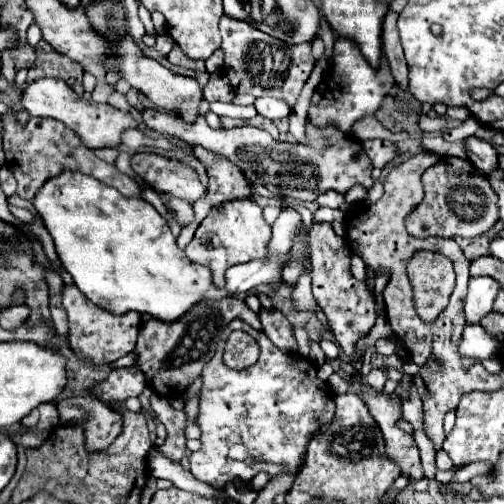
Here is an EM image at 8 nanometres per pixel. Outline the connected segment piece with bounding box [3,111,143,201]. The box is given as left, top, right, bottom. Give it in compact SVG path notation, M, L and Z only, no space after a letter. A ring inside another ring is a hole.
M19 111L19 113L11 113L11 115L3 115L3 129L5 129L5 133L3 133L3 149L5 149L5 157L7 157L5 165L13 171L15 179L17 179L17 195L21 199L27 199L27 201L35 199L35 191L39 191L39 187L43 187L43 183L47 179L51 179L55 175L61 175L65 169L79 171L83 175L91 175L97 181L101 181L101 183L105 183L109 187L115 187L125 197L139 197L139 199L143 199L139 185L131 177L127 177L121 171L117 171L115 165L109 165L109 163L97 159L95 153L89 147L83 147L83 141L79 139L79 135L75 135L75 131L71 131L63 123L59 123L55 119L39 119L39 117L27 115L27 111Z

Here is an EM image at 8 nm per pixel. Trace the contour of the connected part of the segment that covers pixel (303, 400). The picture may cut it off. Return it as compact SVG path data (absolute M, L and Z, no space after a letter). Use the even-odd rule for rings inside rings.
M235 319L231 325L225 327L219 343L217 343L217 353L213 355L213 359L205 365L203 369L203 387L201 387L201 403L199 403L199 417L197 417L197 425L201 427L201 449L191 453L191 473L195 479L211 485L211 487L219 487L221 491L227 487L227 483L235 483L237 479L243 485L249 485L249 481L257 475L257 473L267 473L269 477L281 475L281 473L289 473L289 475L297 475L299 469L305 463L305 455L307 455L307 445L311 441L311 437L327 423L331 423L331 419L335 417L335 401L333 401L333 393L331 387L327 385L327 381L317 377L317 365L301 355L291 355L291 353L283 353L281 349L277 349L261 331L255 331L253 327L249 327L245 321ZM241 329L245 333L249 333L261 349L259 361L247 369L231 369L223 363L223 345L225 339L231 331Z

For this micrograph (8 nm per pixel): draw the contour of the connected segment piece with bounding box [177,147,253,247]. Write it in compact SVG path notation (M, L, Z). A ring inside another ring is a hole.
M195 147L193 151L209 171L209 187L207 187L207 197L197 201L193 207L195 209L193 223L181 229L181 235L177 237L179 247L185 247L193 239L195 229L199 227L199 223L205 219L205 215L213 205L221 205L223 201L253 197L253 189L249 187L245 175L229 159L205 151L203 147Z

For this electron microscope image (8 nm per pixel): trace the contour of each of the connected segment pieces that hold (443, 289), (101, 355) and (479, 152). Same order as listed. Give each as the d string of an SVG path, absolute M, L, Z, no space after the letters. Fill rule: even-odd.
M417 251L407 265L407 273L415 289L417 314L423 321L433 321L447 307L455 287L453 263L445 255Z
M75 285L63 287L63 307L67 311L69 323L69 343L71 349L85 361L93 365L107 365L117 361L119 357L131 353L137 343L137 331L141 325L141 315L135 311L125 315L111 315L101 307L95 307Z
M469 137L463 143L467 147L471 163L479 171L485 171L485 175L489 175L495 169L499 169L499 153L497 153L497 149L493 145L489 145L489 143L485 143L485 141L477 139L477 137Z

